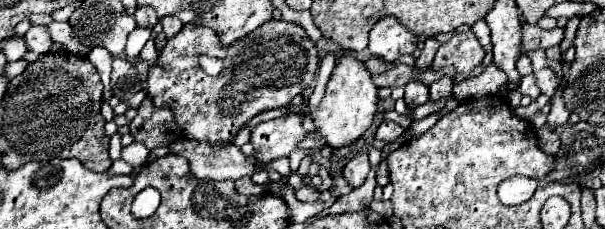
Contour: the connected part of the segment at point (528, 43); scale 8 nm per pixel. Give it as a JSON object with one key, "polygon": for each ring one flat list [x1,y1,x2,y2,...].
{"polygon":[[521,24,521,52,529,54,533,50,547,50,551,46,559,46,563,40,563,28,553,28,553,30,543,30,539,26,531,24]]}

